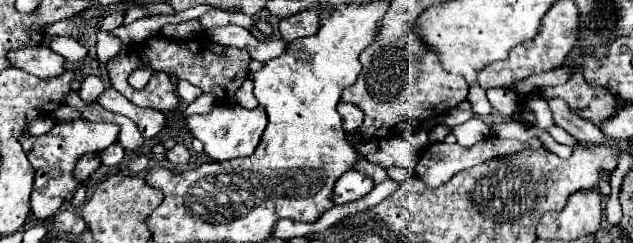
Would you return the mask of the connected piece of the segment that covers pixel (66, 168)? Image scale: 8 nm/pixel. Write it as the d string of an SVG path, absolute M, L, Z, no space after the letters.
M77 119L71 123L55 125L49 133L41 137L23 135L19 141L35 169L35 189L31 195L31 213L37 219L53 217L59 211L59 207L65 203L65 197L69 197L77 187L77 181L73 179L75 161L85 153L101 153L105 147L117 141L117 133L119 133L117 125L91 123L85 119Z

